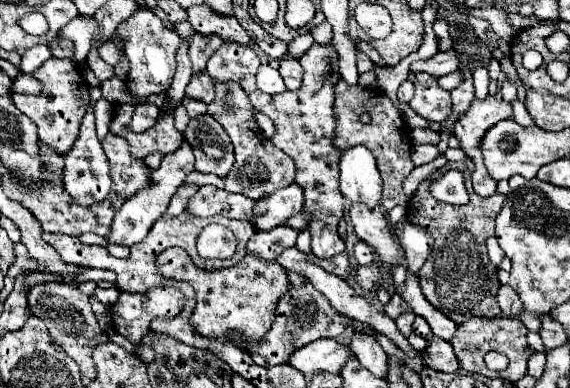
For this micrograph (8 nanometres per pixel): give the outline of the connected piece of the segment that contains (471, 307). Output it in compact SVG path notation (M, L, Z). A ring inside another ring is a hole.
M448 161L444 167L435 171L428 180L423 180L415 192L415 196L407 204L409 220L421 228L425 228L433 236L433 250L427 262L419 270L419 282L425 298L447 318L457 324L467 322L473 316L495 318L501 314L495 294L499 290L497 268L489 262L485 240L495 236L495 218L505 202L505 196L495 192L489 198L481 198L475 194L471 186L471 172L463 162ZM451 169L458 169L465 174L465 184L469 192L469 202L465 206L445 204L431 196L429 184Z

